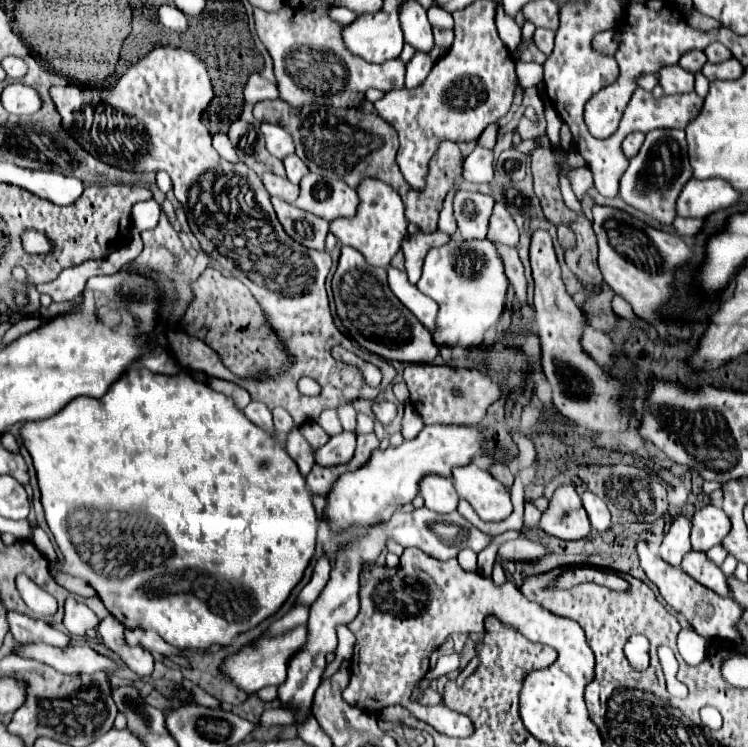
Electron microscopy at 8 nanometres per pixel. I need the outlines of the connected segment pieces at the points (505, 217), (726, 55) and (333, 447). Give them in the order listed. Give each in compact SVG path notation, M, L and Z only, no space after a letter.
M497 202L496 206L494 206L494 214L490 218L488 238L504 242L508 246L516 246L518 244L518 228L514 224L514 218L506 210L504 202Z
M716 42L716 44L710 44L710 46L704 50L704 54L706 54L708 62L712 62L712 64L718 64L718 62L724 62L724 60L730 60L730 58L732 58L730 50L728 50L726 46L720 46L718 42Z
M342 432L338 436L332 436L326 446L316 450L316 464L322 468L346 464L354 456L354 446L356 446L356 436L350 432Z

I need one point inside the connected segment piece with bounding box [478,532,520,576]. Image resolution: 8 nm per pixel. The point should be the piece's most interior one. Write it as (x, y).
(486, 558)

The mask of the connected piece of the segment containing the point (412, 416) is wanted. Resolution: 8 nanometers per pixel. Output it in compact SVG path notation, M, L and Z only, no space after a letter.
M406 406L404 418L402 418L402 436L404 440L412 440L420 434L420 430L424 428L420 414L416 414L416 410L412 410L412 406Z

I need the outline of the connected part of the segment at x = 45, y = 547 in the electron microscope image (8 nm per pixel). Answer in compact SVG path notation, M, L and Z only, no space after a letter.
M36 528L36 530L34 530L34 544L36 544L36 548L38 548L40 554L42 554L50 564L54 564L54 562L56 562L54 546L52 546L50 538L46 536L46 532L44 532L42 528Z

